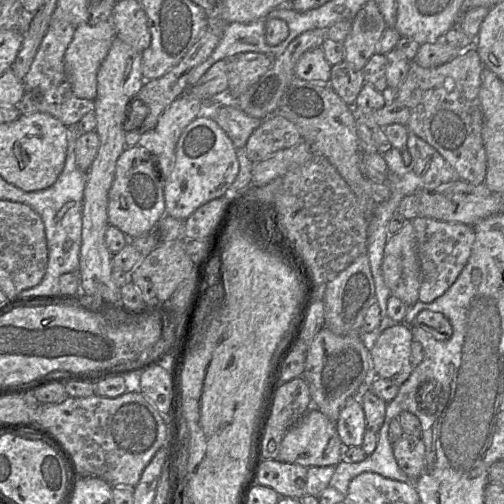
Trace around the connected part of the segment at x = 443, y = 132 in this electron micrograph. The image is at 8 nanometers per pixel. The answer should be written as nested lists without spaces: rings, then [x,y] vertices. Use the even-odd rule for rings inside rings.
[[[475,47],[435,68],[424,68],[412,61],[405,81],[395,91],[388,92],[390,100],[409,108],[408,130],[436,149],[455,169],[460,180],[473,185],[483,184],[487,172],[487,155],[482,139],[483,112],[479,98],[483,69]]]

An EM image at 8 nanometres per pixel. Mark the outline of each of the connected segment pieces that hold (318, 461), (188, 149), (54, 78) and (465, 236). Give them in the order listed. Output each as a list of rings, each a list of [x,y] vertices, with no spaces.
[[[311,407],[284,435],[277,460],[303,467],[336,466],[342,460],[343,446],[336,425],[316,407]]]
[[[196,117],[181,133],[176,145],[175,164],[164,182],[166,214],[186,220],[197,208],[222,197],[239,171],[236,147],[226,132],[211,118]]]
[[[62,23],[49,27],[29,72],[23,79],[24,93],[16,107],[22,115],[48,113],[61,121],[65,126],[76,126],[84,115],[95,109],[94,100],[78,98],[65,73],[64,55],[73,40],[77,26]]]
[[[418,216],[412,221],[416,237],[416,249],[421,267],[419,300],[431,303],[442,296],[455,282],[466,265],[475,241],[473,226],[457,222],[442,222]]]

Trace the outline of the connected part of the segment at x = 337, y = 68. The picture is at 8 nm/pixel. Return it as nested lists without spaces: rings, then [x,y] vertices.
[[[343,60],[332,65],[329,85],[347,105],[353,107],[364,84],[363,71],[352,64]]]

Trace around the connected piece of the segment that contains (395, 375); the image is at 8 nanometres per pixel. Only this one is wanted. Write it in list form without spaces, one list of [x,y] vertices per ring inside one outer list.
[[[391,323],[382,332],[369,338],[369,355],[377,376],[390,379],[398,385],[403,384],[414,369],[411,365],[413,341],[411,327],[405,323]]]

